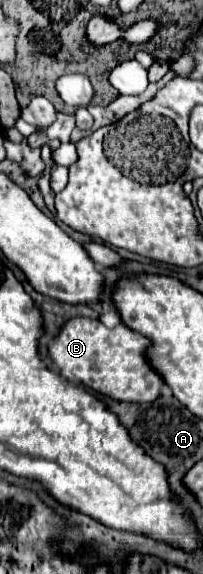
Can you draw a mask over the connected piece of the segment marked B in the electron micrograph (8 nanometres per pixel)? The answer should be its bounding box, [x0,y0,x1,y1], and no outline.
[50,317,166,403]

